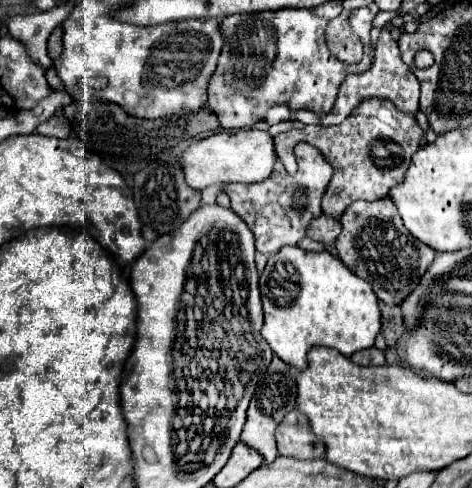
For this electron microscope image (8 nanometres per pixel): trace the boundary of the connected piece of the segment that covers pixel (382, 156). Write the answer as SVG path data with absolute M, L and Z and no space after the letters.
M361 100L353 114L349 114L343 124L321 128L321 126L305 126L293 128L285 134L275 136L275 150L279 160L289 166L289 156L293 146L299 142L307 142L323 152L323 156L333 164L333 178L323 196L323 212L331 218L341 218L343 210L355 200L375 202L387 196L387 192L397 186L405 170L409 168L413 152L419 148L423 130L415 116L399 112L389 104L389 100Z

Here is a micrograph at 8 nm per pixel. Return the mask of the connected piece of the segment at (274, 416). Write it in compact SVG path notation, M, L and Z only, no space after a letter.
M275 356L273 362L269 364L267 372L261 376L257 390L253 394L253 400L249 404L247 422L241 432L241 442L251 448L257 448L265 456L265 462L273 462L279 454L277 446L275 446L275 428L283 420L283 416L295 408L295 398L297 398L295 376L297 376L297 370L293 370L291 364L285 364L281 358Z

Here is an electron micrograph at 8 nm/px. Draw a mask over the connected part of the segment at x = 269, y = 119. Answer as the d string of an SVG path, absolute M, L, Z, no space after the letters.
M273 106L273 108L265 114L263 120L265 120L267 124L277 124L279 120L287 120L287 118L291 118L287 106Z

